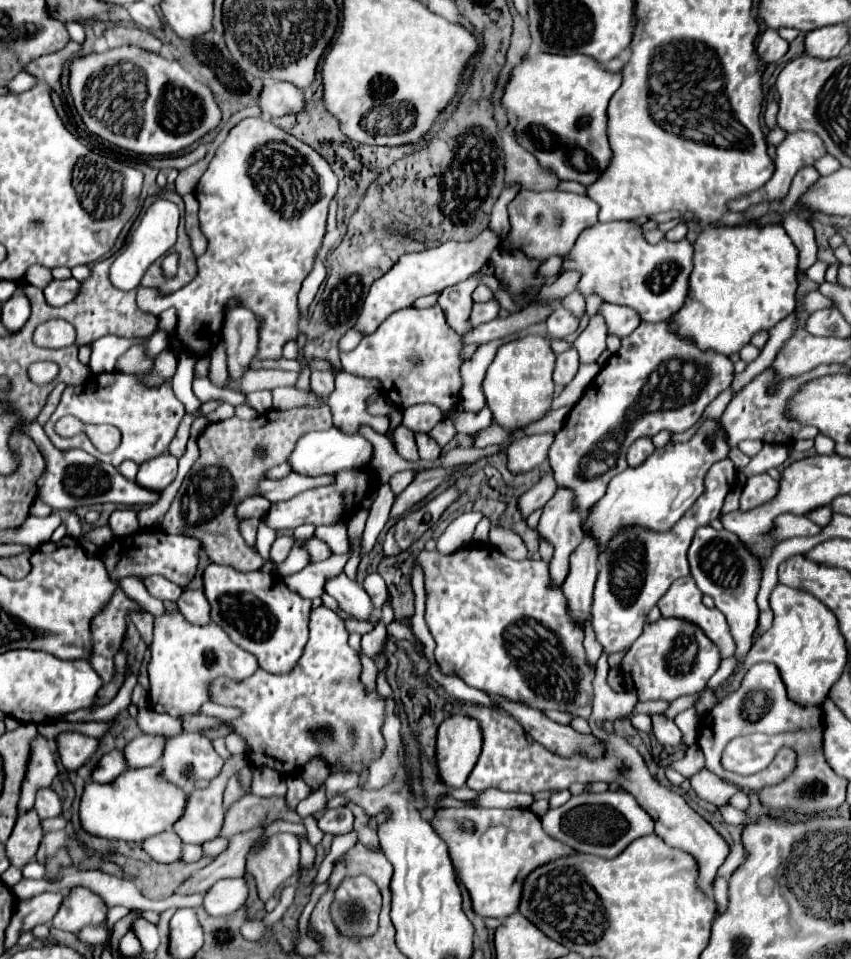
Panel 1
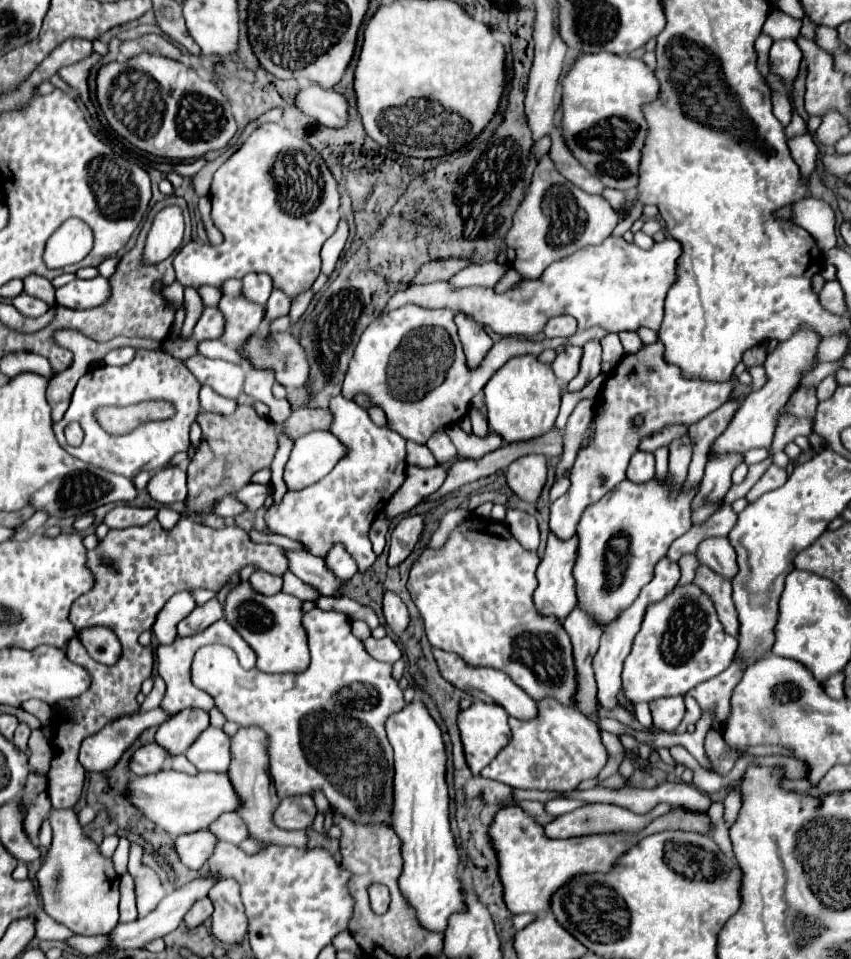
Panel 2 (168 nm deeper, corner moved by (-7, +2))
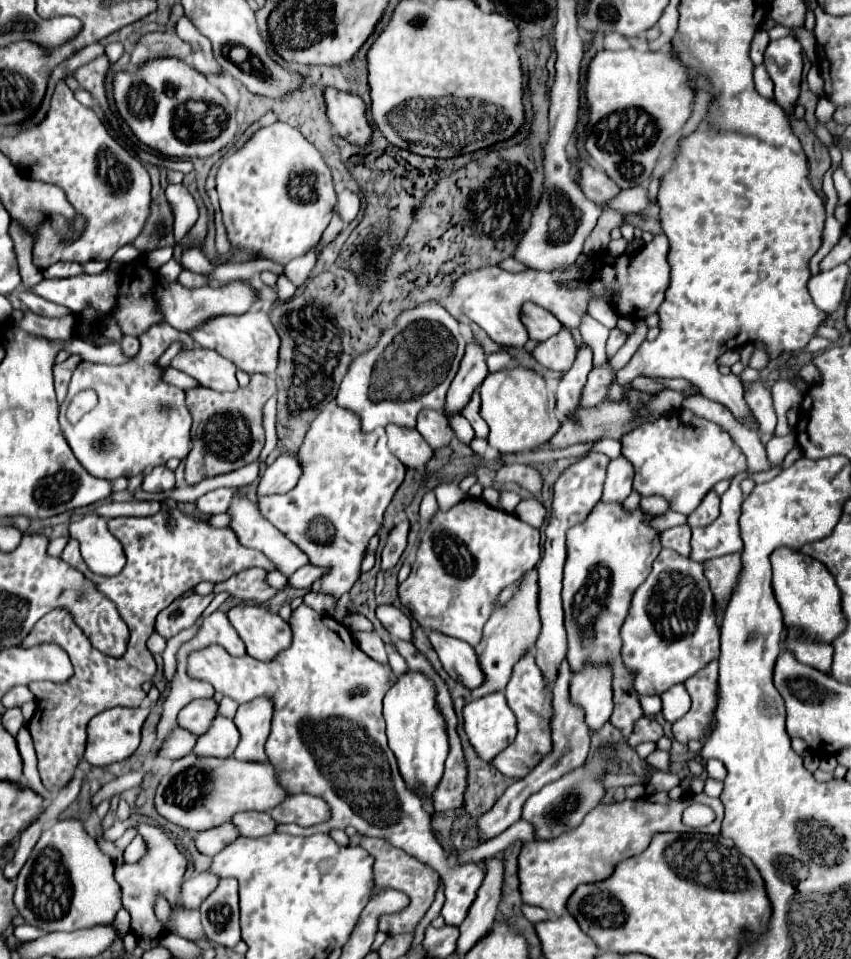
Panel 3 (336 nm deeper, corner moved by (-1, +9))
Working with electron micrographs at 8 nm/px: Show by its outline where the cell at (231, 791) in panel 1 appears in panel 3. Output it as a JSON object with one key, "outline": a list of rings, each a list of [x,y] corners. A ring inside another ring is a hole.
{"outline":[[[265,697],[249,701],[247,705],[239,705],[233,721],[241,733],[241,741],[233,753],[233,759],[269,763],[265,755],[265,741],[271,731],[271,717],[271,701]]]}

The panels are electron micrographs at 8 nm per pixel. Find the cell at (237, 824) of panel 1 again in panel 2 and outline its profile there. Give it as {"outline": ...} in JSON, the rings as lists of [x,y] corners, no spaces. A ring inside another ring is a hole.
{"outline":[[[289,796],[279,804],[275,824],[283,830],[307,830],[313,826],[315,816],[317,808],[311,796]]]}

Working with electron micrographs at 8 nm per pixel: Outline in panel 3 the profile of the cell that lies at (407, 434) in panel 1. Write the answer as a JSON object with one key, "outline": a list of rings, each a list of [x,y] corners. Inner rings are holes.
{"outline":[[[397,425],[387,427],[391,453],[411,469],[425,469],[427,461],[433,457],[433,449],[423,441],[421,433],[415,429],[399,429]]]}

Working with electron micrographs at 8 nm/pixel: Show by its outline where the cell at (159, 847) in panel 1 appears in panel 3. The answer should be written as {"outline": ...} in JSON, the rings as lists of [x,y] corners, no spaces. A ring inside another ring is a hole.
{"outline":[[[223,823],[219,827],[193,833],[193,843],[199,853],[213,857],[215,853],[219,853],[219,849],[223,849],[223,845],[227,845],[227,841],[233,841],[233,837],[237,835],[239,833],[235,833],[235,827],[231,823]]]}

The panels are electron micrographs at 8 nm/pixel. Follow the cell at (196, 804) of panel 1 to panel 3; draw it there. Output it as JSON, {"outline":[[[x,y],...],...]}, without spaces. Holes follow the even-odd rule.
{"outline":[[[245,811],[245,813],[235,813],[231,817],[231,825],[235,825],[243,837],[263,837],[271,835],[277,823],[271,819],[269,813]]]}

